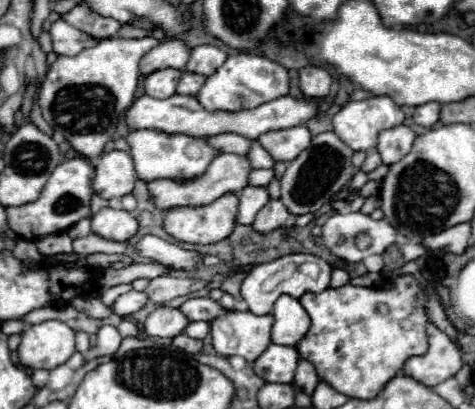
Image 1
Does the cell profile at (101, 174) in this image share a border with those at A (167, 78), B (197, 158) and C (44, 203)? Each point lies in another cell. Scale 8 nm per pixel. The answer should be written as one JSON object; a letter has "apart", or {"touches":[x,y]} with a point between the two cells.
{"A":"apart","B":{"touches":[133,164]},"C":{"touches":[93,179]}}

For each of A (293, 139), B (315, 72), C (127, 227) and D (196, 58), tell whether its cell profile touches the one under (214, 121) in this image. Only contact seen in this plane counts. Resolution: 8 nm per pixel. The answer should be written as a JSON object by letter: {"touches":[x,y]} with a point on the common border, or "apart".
{"A":{"touches":[279,129]},"B":{"touches":[313,98]},"C":"apart","D":"apart"}

